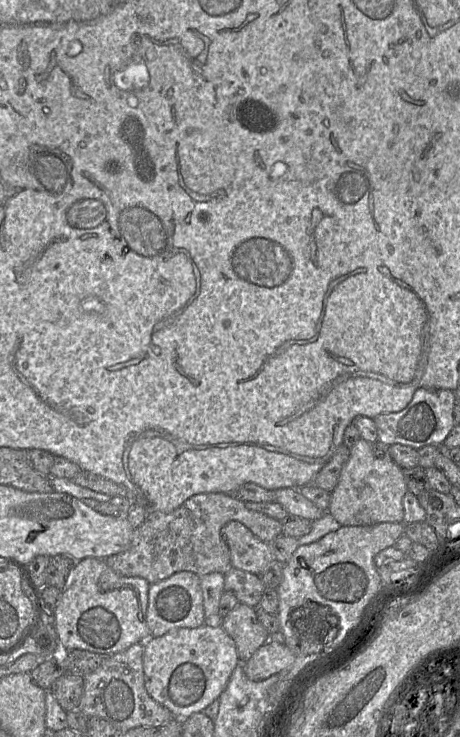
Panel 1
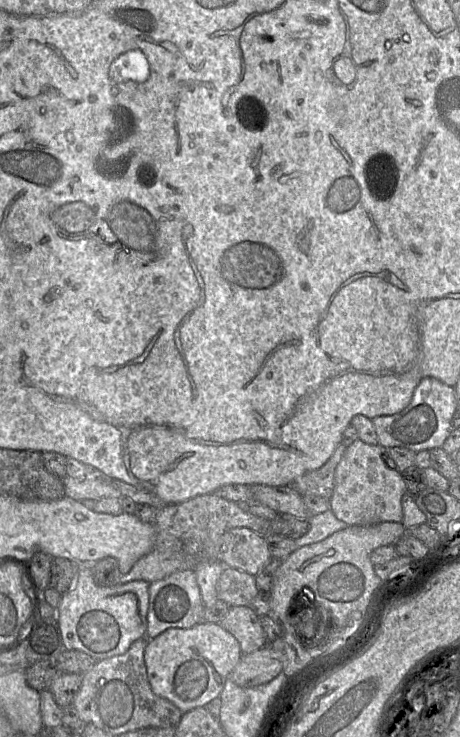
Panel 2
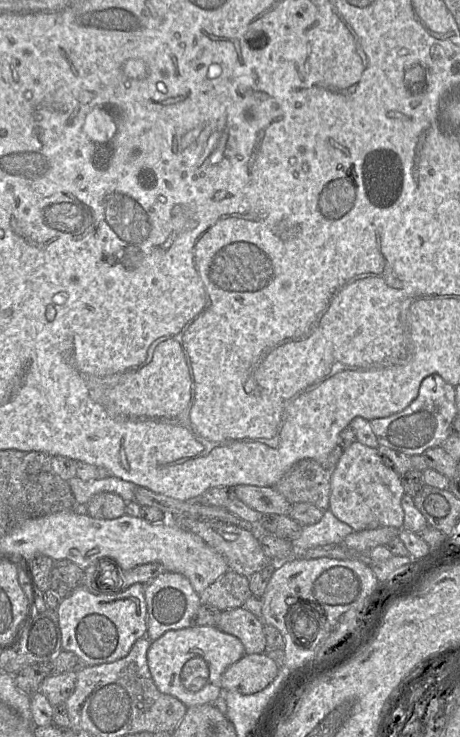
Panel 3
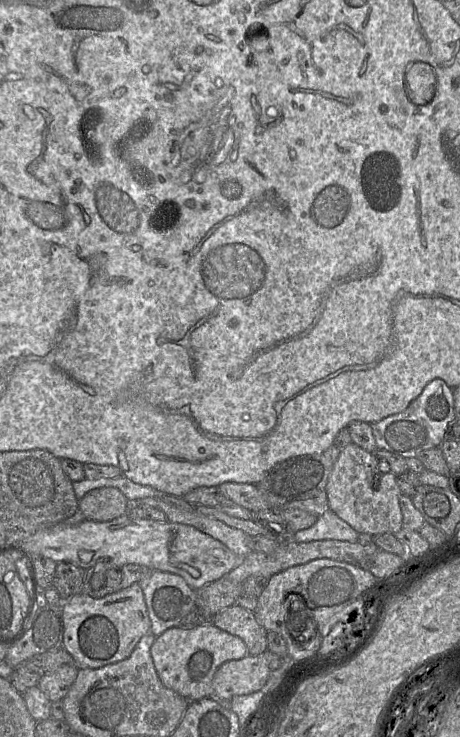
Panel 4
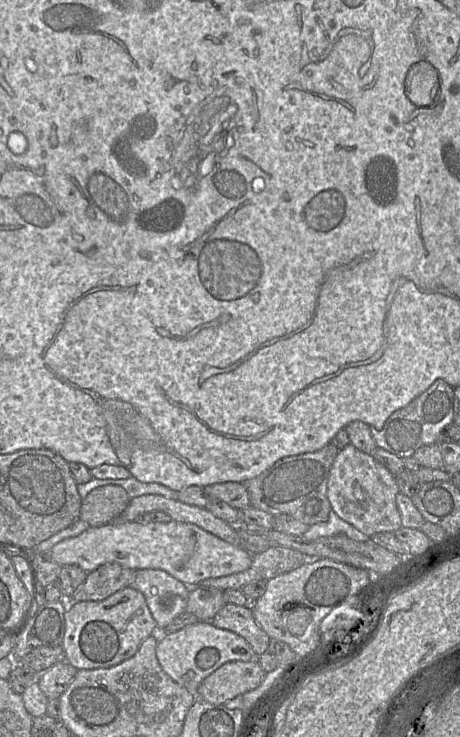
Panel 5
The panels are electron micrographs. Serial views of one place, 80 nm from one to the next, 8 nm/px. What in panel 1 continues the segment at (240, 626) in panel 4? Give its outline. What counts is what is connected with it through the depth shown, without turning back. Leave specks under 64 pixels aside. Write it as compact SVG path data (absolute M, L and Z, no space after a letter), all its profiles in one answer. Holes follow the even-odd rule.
M241 603L221 619L220 625L234 640L241 662L249 660L271 635L259 621L256 608Z

